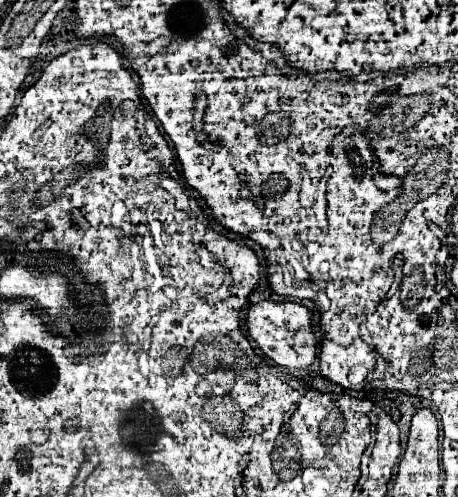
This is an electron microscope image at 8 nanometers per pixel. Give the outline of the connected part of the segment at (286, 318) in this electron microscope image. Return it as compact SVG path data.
M264 300L252 304L246 314L248 336L260 346L260 350L278 366L308 368L316 358L316 336L312 332L312 312L294 302Z

